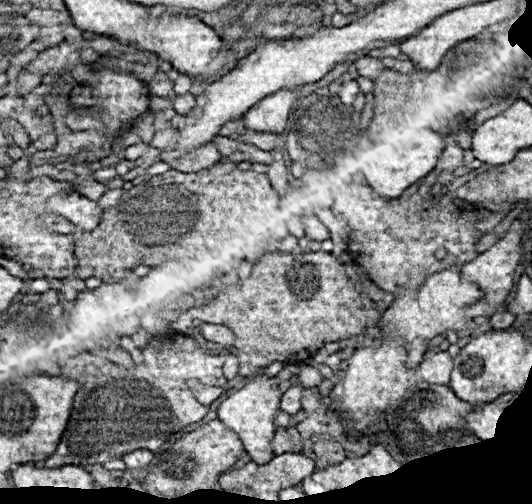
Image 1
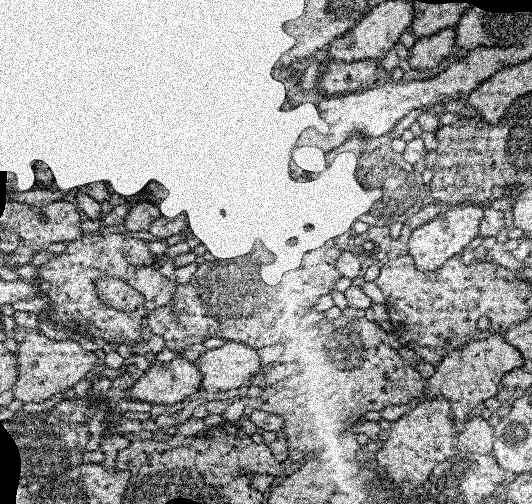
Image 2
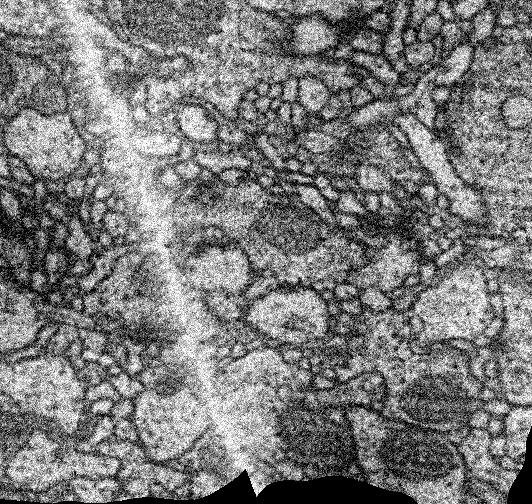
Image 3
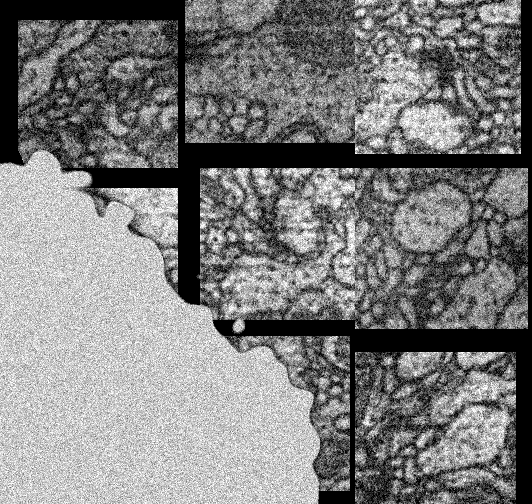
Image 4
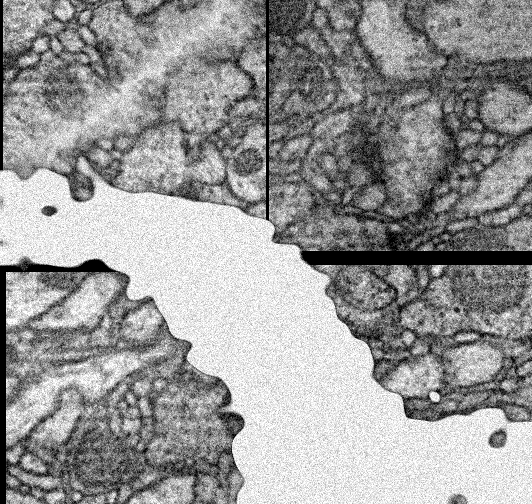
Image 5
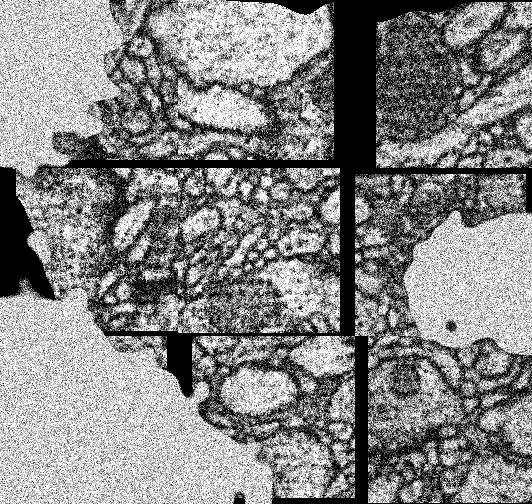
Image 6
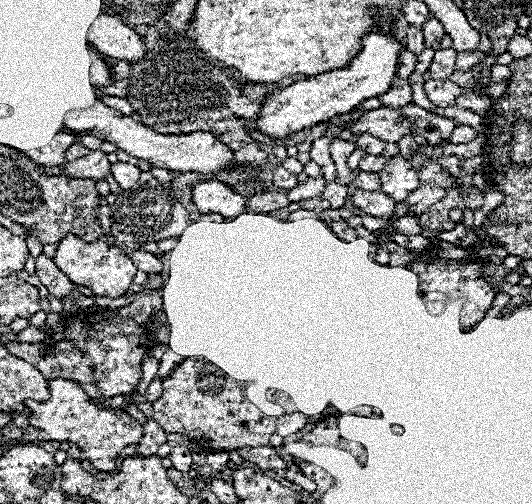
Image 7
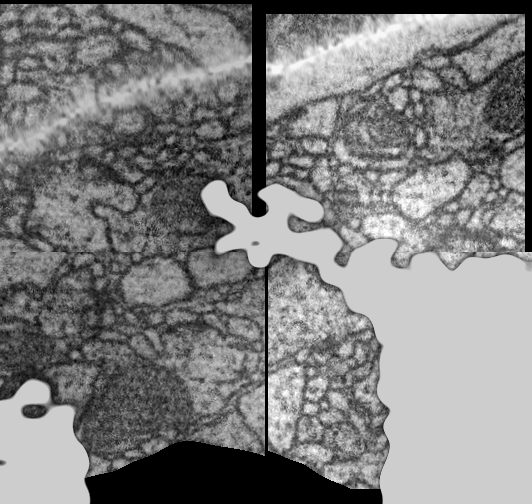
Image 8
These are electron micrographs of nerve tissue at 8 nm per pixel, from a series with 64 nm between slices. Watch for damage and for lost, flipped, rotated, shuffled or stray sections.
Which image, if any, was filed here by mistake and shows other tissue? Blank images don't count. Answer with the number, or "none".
none

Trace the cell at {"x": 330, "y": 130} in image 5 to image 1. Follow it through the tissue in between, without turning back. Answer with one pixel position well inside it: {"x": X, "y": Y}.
{"x": 51, "y": 62}

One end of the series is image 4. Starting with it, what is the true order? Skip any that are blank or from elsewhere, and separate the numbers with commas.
4, 3, 6, 7, 8, 1, 2, 5

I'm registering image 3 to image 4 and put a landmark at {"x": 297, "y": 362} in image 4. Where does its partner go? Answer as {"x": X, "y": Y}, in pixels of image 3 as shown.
{"x": 348, "y": 340}

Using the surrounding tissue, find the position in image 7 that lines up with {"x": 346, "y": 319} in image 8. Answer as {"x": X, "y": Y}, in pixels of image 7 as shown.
{"x": 194, "y": 425}

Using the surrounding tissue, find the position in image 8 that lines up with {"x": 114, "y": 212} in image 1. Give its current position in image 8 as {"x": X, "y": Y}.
{"x": 152, "y": 199}

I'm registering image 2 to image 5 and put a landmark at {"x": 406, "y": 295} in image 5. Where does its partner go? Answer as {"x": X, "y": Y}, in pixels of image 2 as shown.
{"x": 154, "y": 300}

